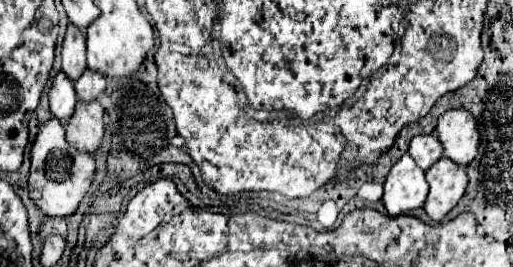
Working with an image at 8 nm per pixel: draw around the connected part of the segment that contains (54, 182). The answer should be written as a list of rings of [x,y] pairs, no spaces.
[[[50,119],[38,133],[32,153],[32,167],[30,167],[30,179],[28,179],[28,193],[34,205],[48,217],[52,219],[68,219],[76,213],[80,201],[88,193],[94,173],[96,173],[96,163],[90,153],[82,153],[78,149],[72,149],[64,137],[64,127],[58,119]]]

